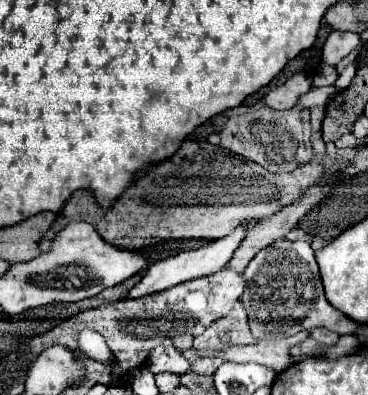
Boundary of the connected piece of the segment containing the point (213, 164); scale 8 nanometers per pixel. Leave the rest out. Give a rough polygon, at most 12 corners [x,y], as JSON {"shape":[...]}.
{"shape":[[326,108],[314,158],[270,174],[188,140],[108,212],[74,192],[40,240],[76,216],[108,244],[216,240],[326,184]]}

